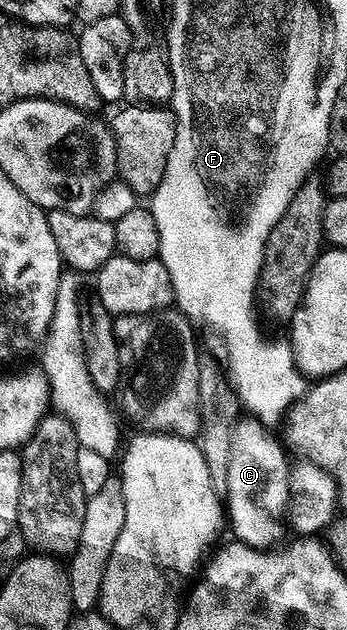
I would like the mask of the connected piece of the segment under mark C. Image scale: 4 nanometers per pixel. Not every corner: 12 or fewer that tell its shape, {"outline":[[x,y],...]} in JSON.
{"outline":[[256,417],[237,420],[223,491],[234,537],[281,542],[291,462]]}

